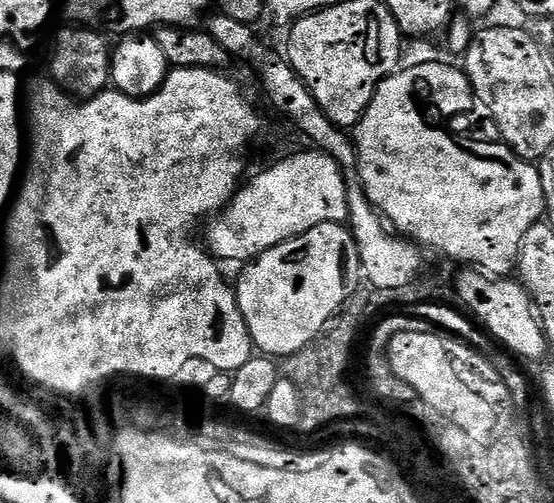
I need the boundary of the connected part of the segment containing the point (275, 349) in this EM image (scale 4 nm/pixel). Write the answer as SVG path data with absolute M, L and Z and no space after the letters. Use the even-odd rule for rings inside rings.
M323 223L319 227L311 227L311 231L307 231L303 235L299 235L295 239L291 239L287 243L279 243L279 247L271 247L271 251L267 251L263 255L259 255L254 261L248 262L244 266L245 269L241 273L241 278L235 281L235 292L237 294L237 302L239 303L239 311L243 311L243 319L245 320L245 331L251 335L254 346L264 356L274 359L288 359L294 353L298 353L301 349L306 349L308 345L313 344L313 340L325 330L325 324L341 312L341 308L348 301L351 294L358 292L359 286L362 284L363 274L361 272L361 260L357 254L357 244L353 238L352 232L344 224L336 225L335 223Z

